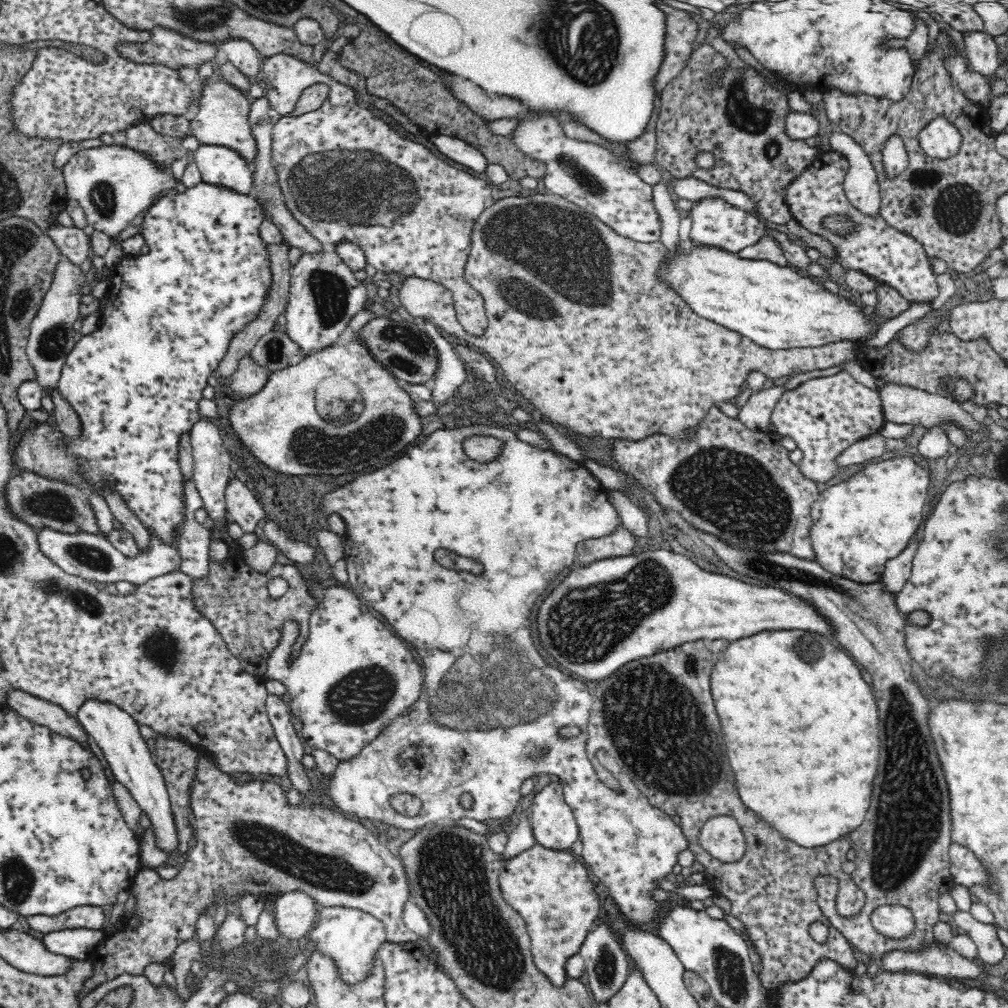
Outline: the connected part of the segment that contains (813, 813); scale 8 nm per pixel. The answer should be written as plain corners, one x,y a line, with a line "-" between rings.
766,630
735,641
730,641
724,652
720,651
712,670
712,696
716,702
716,712
722,724
722,738
726,744
726,756
732,766
738,792
746,806
762,814
762,818
778,830
782,836
803,848
814,849
830,844
836,838
856,830
864,822
872,798
872,782
878,772
878,708
874,702
872,688
862,680
860,670
848,654
830,644
830,640
821,634
812,634
806,630

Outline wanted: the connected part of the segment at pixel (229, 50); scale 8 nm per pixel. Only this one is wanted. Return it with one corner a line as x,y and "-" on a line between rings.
232,39
218,46
220,56
230,61
248,80
248,94
257,99
265,96
258,85
261,78
261,54
247,40

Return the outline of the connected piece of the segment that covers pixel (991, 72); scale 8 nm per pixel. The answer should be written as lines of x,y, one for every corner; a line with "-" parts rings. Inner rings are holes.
964,32
966,61
971,70
993,78
1000,66
996,38
988,32

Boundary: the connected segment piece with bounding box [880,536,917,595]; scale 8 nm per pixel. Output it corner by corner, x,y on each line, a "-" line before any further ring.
915,536
910,540
910,545
900,556
886,561
885,571
881,578
881,590
887,594
897,595
906,584
911,573
911,566
916,549

